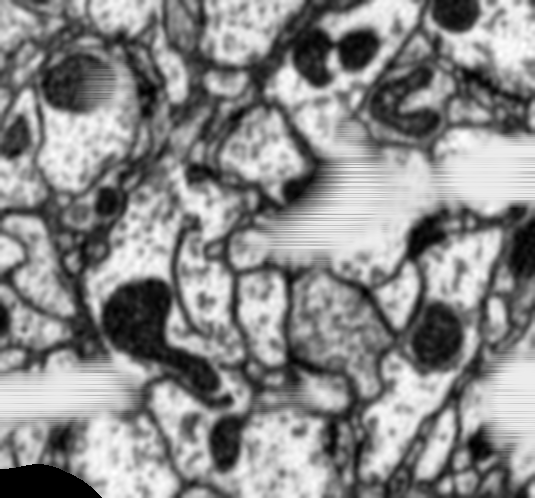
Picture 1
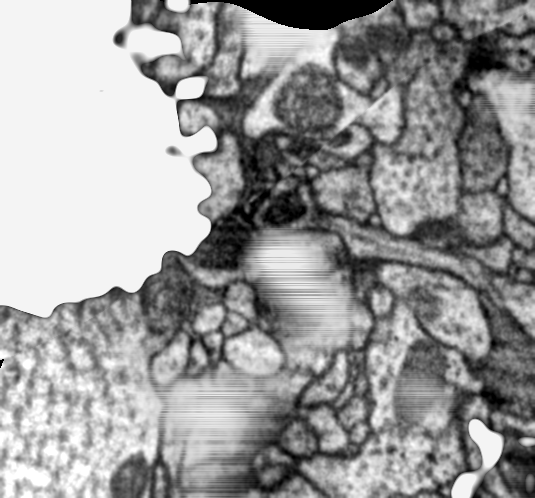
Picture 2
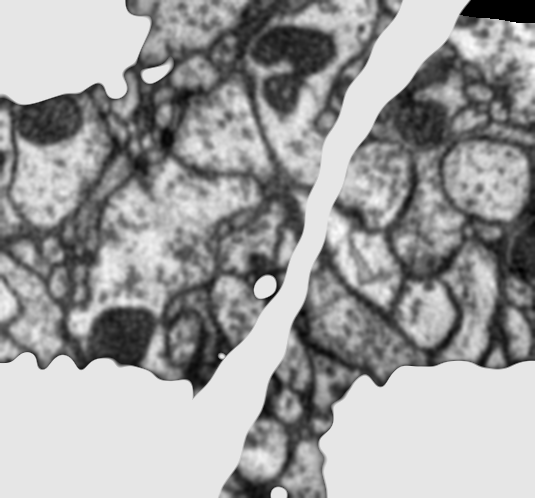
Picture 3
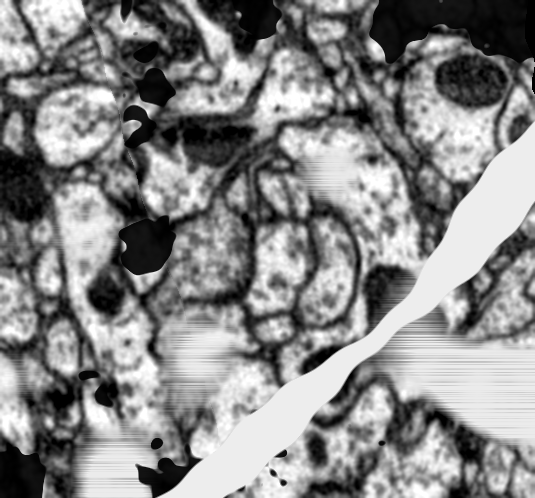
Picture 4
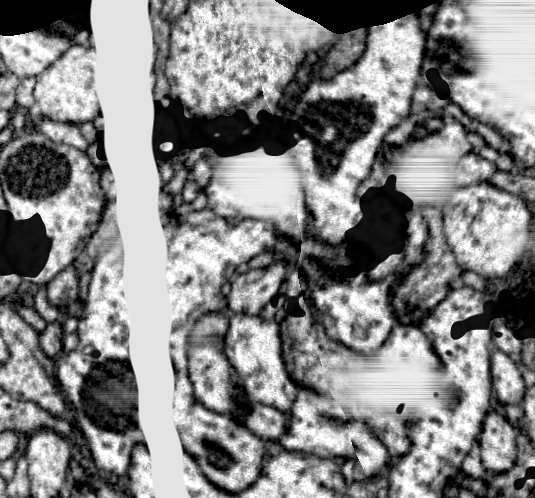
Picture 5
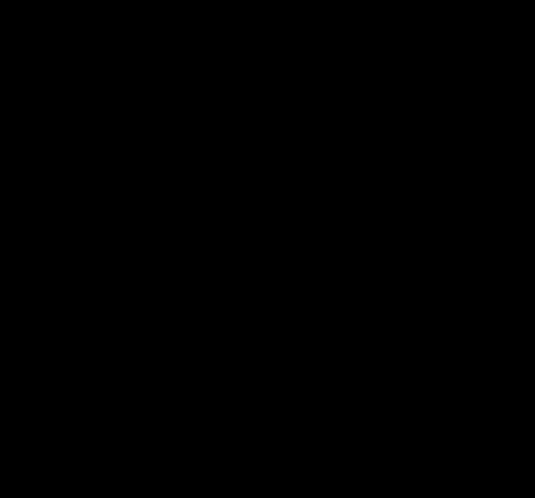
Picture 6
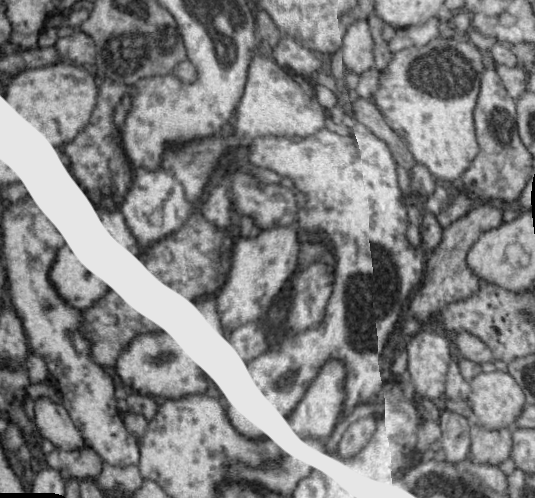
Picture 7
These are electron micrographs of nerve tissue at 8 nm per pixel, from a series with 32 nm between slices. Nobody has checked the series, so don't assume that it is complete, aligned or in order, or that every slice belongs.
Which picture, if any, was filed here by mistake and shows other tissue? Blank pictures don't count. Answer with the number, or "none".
2

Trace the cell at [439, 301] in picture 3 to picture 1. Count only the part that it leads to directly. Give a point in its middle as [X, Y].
[397, 301]

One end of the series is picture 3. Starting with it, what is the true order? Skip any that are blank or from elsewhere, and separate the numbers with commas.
3, 7, 5, 4, 1

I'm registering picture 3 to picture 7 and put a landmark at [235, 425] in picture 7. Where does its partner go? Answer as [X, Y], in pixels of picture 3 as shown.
[280, 466]

